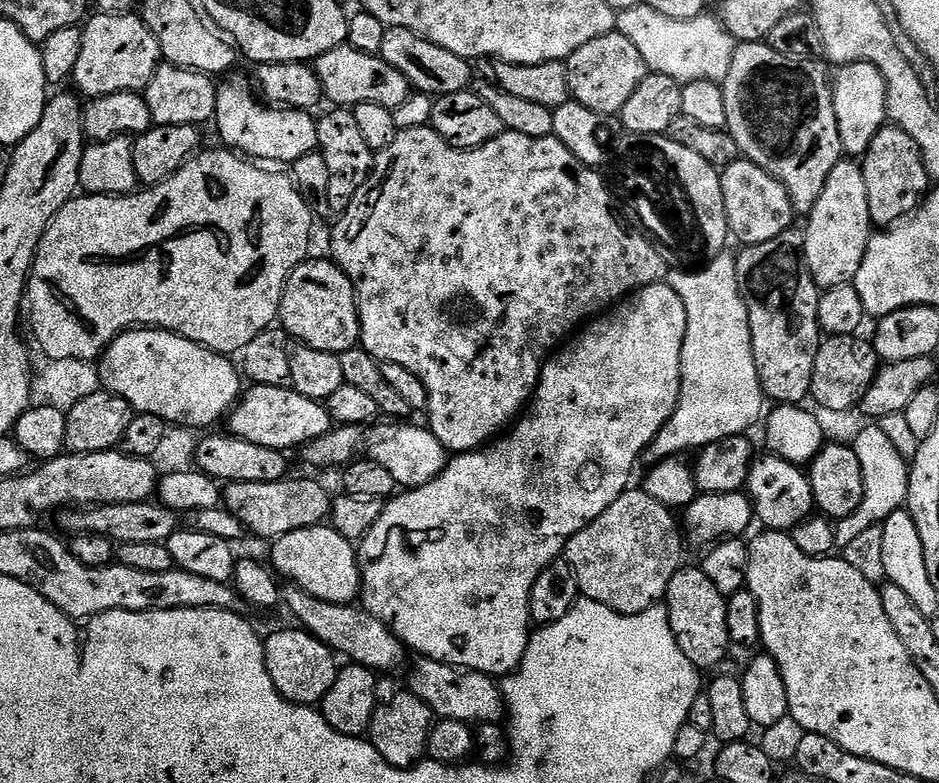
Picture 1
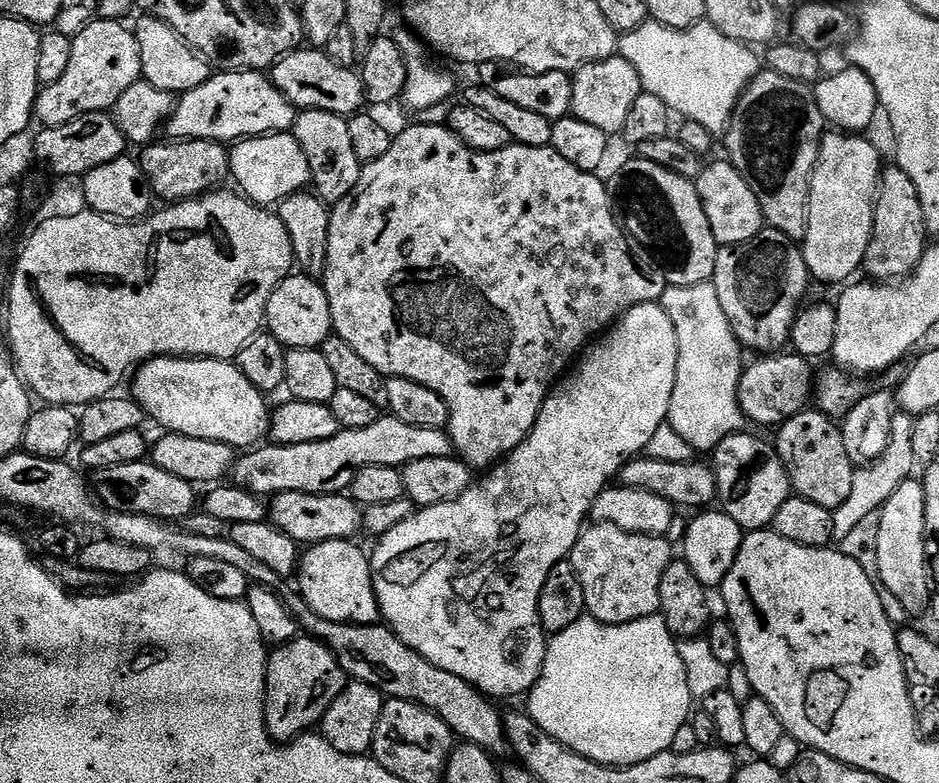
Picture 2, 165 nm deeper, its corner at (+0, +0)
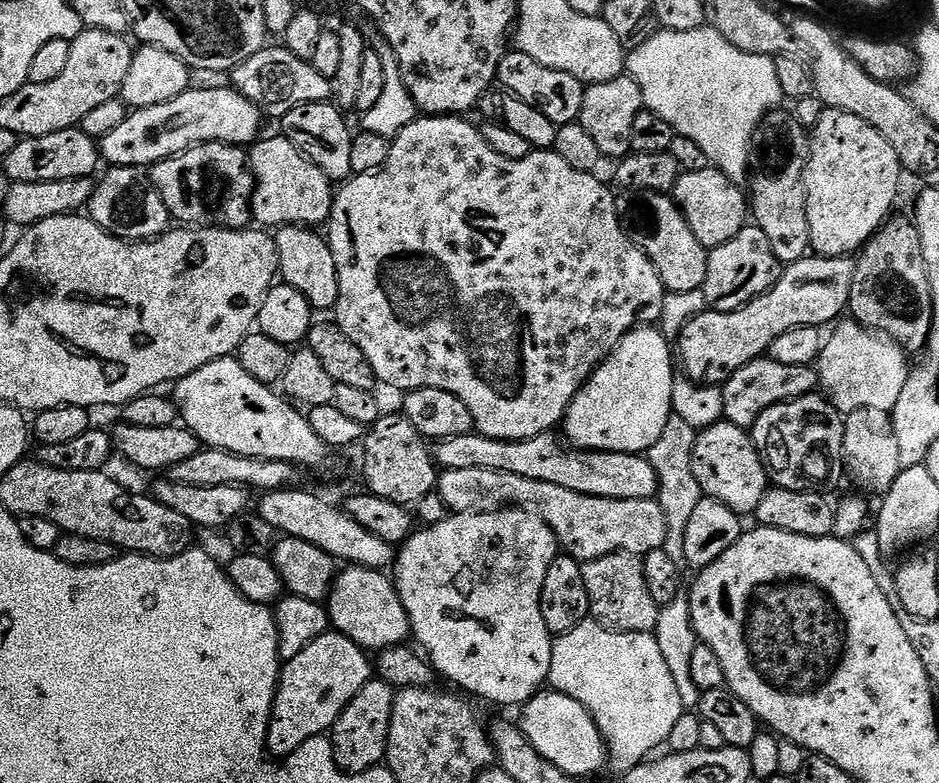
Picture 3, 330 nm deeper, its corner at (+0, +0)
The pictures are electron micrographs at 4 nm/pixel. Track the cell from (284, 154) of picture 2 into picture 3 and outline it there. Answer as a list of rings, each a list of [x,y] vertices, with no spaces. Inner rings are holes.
[[[275,134],[269,140],[260,138],[251,145],[248,152],[248,165],[252,168],[252,177],[256,180],[256,189],[252,191],[252,219],[257,225],[268,230],[283,228],[286,224],[302,224],[305,226],[327,225],[328,216],[332,212],[334,184],[314,166],[302,153],[283,135]]]

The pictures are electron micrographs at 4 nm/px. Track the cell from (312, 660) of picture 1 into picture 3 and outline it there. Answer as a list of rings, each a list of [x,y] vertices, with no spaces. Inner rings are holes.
[[[329,630],[322,634],[322,638],[314,638],[306,650],[283,661],[268,723],[267,751],[273,757],[283,758],[294,754],[298,746],[310,742],[315,736],[325,735],[335,726],[354,694],[358,694],[373,676],[374,664],[369,653],[341,632]]]

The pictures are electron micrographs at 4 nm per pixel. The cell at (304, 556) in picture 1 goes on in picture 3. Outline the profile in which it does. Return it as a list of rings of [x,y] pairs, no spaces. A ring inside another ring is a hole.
[[[348,566],[345,569],[332,583],[326,601],[331,627],[372,654],[379,654],[385,648],[401,647],[407,641],[404,639],[409,639],[412,627],[395,583],[389,577],[387,580],[383,571],[374,568]]]

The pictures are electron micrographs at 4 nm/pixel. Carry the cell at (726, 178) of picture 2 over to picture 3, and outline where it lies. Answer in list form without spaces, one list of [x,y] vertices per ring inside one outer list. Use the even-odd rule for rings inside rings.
[[[717,168],[681,171],[670,195],[682,210],[686,222],[690,222],[694,238],[698,238],[698,242],[702,242],[706,249],[711,250],[722,246],[722,242],[730,242],[730,238],[734,238],[734,234],[738,234],[749,223],[750,200],[745,189],[726,178],[726,174],[722,174]]]

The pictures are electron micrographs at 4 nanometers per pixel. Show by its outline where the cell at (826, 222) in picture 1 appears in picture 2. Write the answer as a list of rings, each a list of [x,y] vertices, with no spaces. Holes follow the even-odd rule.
[[[832,130],[820,142],[818,162],[810,182],[808,229],[802,241],[808,275],[813,281],[843,285],[864,267],[882,171],[880,152],[866,137],[864,134]]]

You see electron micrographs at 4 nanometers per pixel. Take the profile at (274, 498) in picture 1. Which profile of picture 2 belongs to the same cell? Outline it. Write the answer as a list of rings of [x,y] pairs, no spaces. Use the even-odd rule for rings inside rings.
[[[279,492],[270,500],[270,520],[283,532],[290,534],[301,546],[311,546],[327,540],[352,540],[355,532],[361,531],[364,513],[361,505],[351,495],[335,492],[334,494],[308,494],[306,492]]]

